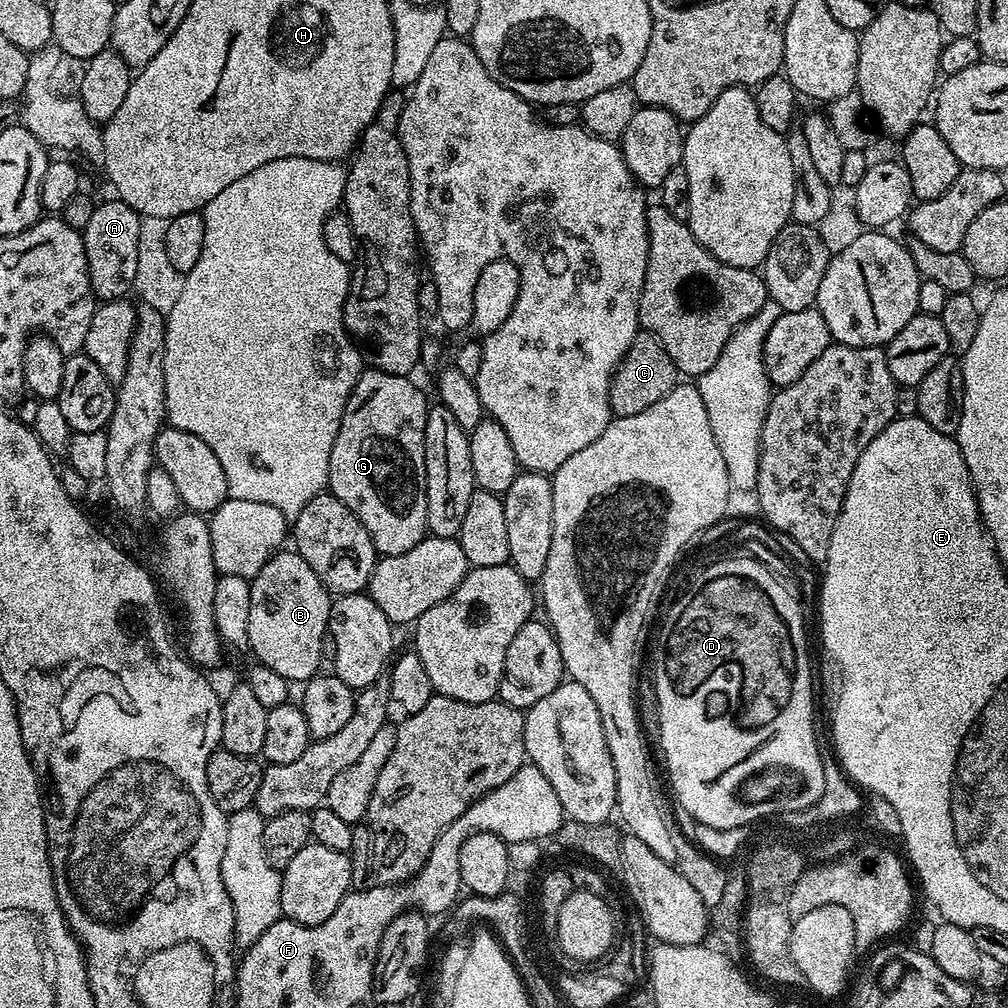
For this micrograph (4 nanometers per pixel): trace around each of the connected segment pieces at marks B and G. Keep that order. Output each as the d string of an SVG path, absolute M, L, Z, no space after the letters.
M281 550L271 556L250 583L248 648L256 655L253 657L290 682L303 682L317 675L321 671L320 655L326 652L328 615L333 602L318 574L310 570L299 552Z
M377 368L361 371L346 402L346 410L338 426L338 438L334 438L334 446L330 450L327 491L337 496L352 511L354 518L366 526L366 534L370 534L380 556L406 554L406 550L414 550L428 532L424 439L430 400L412 382L407 376L386 374Z

